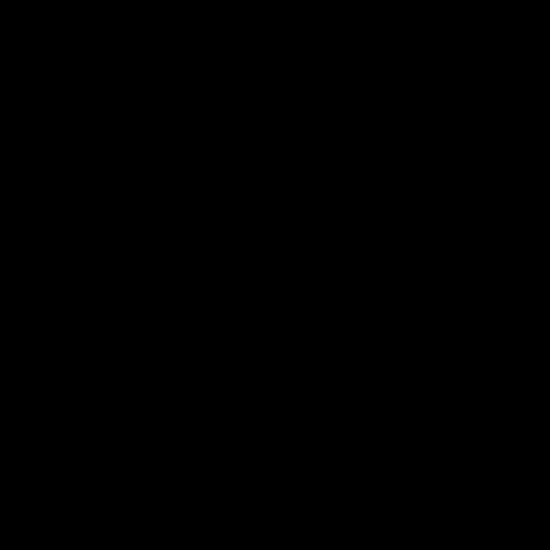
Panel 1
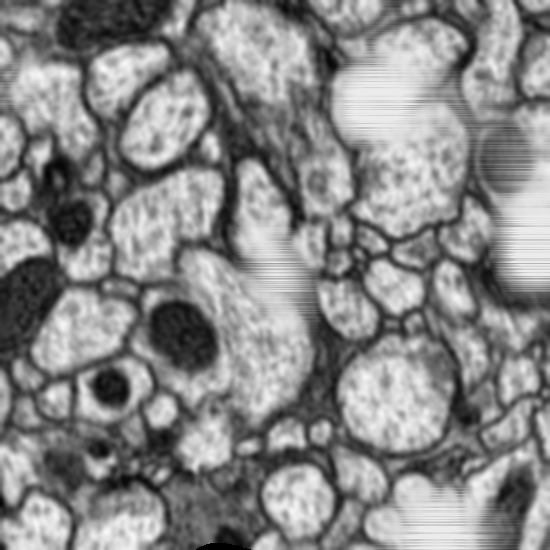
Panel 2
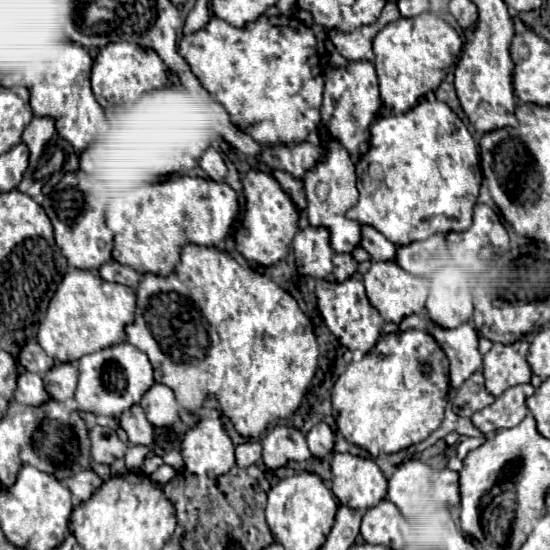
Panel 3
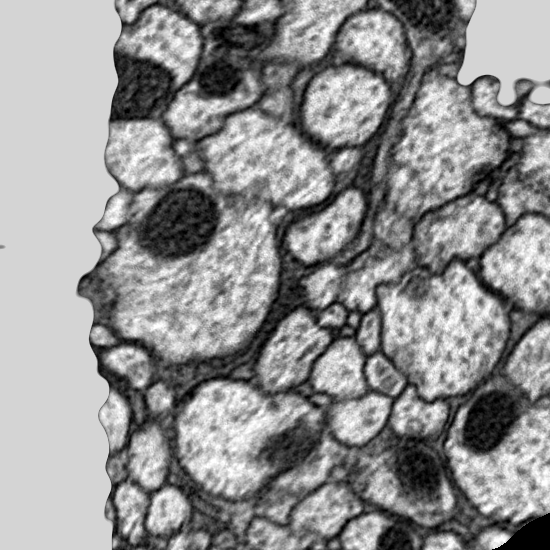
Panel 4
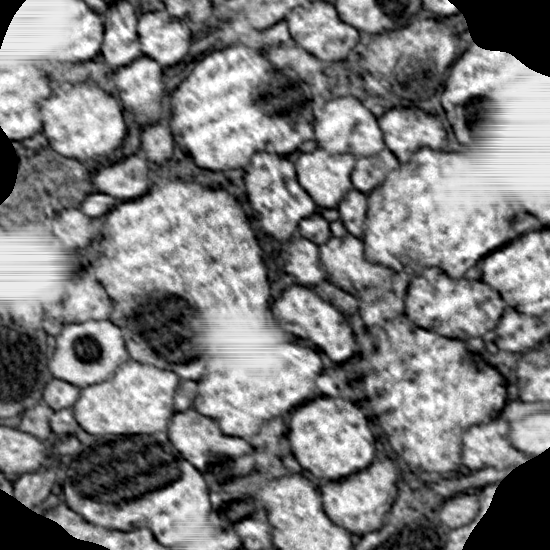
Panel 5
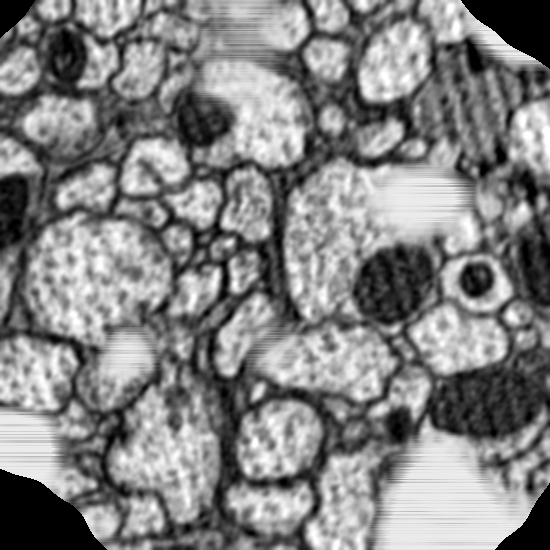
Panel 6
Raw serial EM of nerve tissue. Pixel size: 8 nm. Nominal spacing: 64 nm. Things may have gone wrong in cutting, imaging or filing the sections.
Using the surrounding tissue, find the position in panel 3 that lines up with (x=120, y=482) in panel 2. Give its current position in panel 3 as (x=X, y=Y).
(x=122, y=471)

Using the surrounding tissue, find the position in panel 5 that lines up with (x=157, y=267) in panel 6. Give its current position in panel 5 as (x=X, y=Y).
(x=376, y=226)

